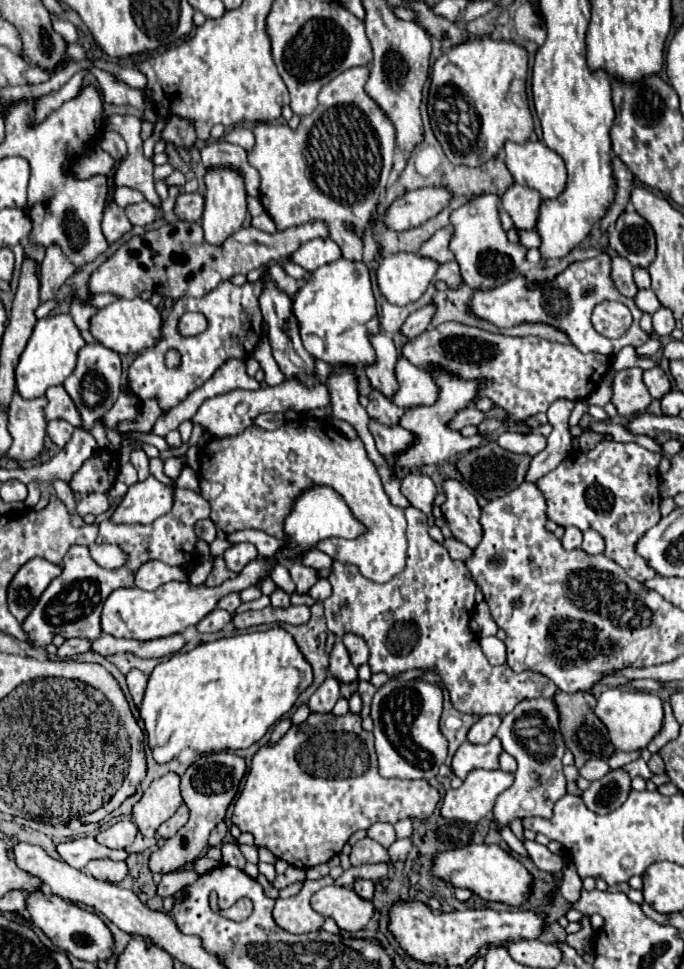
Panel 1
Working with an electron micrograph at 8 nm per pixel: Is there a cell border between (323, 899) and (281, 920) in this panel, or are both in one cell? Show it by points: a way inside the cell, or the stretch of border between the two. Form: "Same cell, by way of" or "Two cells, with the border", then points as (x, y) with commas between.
Two cells, with the border (325, 919), (324, 916), (318, 914), (311, 907), (310, 900), (318, 890), (334, 885)

